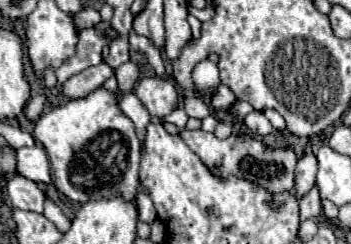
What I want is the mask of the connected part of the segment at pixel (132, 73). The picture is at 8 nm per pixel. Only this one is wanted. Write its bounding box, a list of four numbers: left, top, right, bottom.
[115,62,139,94]

